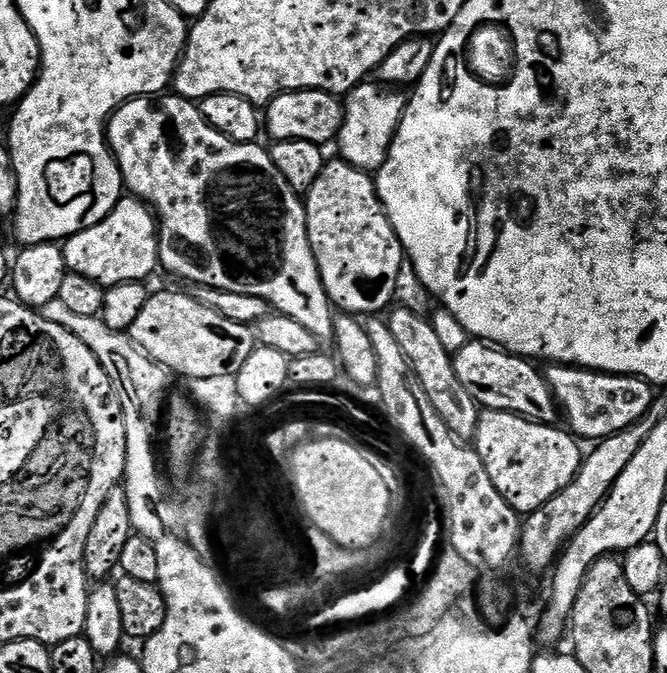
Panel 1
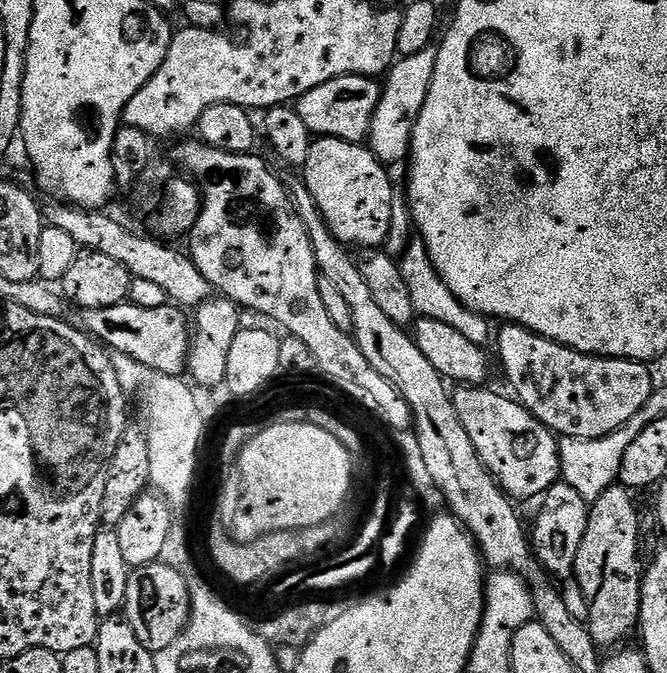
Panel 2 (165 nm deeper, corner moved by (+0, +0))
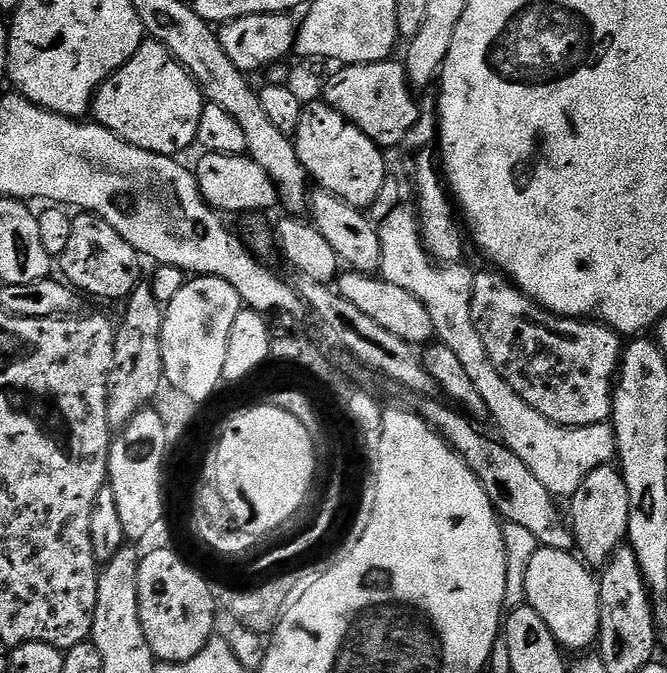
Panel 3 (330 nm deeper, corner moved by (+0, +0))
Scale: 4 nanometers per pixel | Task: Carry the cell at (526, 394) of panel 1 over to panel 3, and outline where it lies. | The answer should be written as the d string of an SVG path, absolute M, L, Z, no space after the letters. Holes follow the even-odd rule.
M348 270L335 281L334 288L342 298L346 298L346 302L358 306L358 310L362 310L366 318L378 322L382 330L390 330L390 334L402 338L402 342L413 346L424 346L435 337L434 324L430 322L430 316L426 314L422 302L414 298L414 294L402 290L402 286L394 286L394 282L386 282L376 274Z

